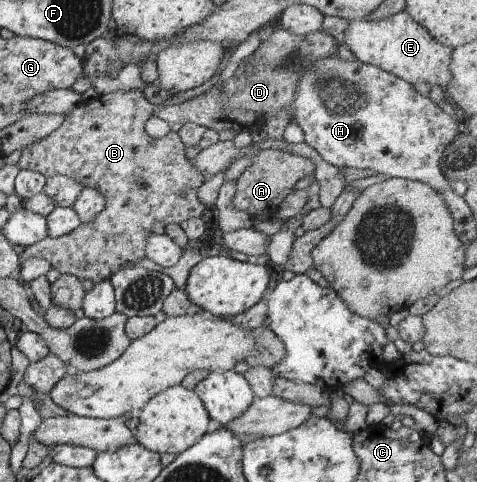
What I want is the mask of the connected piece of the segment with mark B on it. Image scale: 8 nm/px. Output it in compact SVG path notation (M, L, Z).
M118 90L108 94L100 94L100 97L97 99L82 101L80 105L76 105L70 113L65 115L64 123L62 123L56 131L52 131L48 137L44 137L42 141L32 143L32 145L28 145L28 147L24 147L24 149L22 149L21 158L17 164L21 170L34 170L35 172L42 173L42 175L46 178L50 178L55 175L71 177L72 179L80 182L84 188L88 187L97 189L106 198L106 205L104 211L100 213L100 215L96 215L96 219L94 219L91 223L80 225L74 229L74 231L60 237L54 238L46 236L42 241L25 247L24 251L18 255L21 263L24 263L26 259L30 258L44 258L51 263L52 268L60 271L61 275L70 274L74 277L78 277L78 279L81 279L82 281L90 279L90 281L97 284L105 279L110 280L118 270L134 266L136 262L139 262L144 259L144 257L147 257L146 243L148 243L148 238L153 234L152 227L154 227L156 223L162 223L165 226L170 225L170 223L181 225L184 221L188 221L192 218L200 218L202 216L206 205L198 199L198 189L200 189L200 186L205 182L205 179L202 177L202 173L200 173L200 171L198 171L198 169L192 165L192 162L184 155L185 145L182 139L180 139L178 132L171 131L163 138L158 139L154 139L144 132L144 123L146 123L150 116L153 115L152 113L154 109L155 106L146 99L144 93L141 91Z

